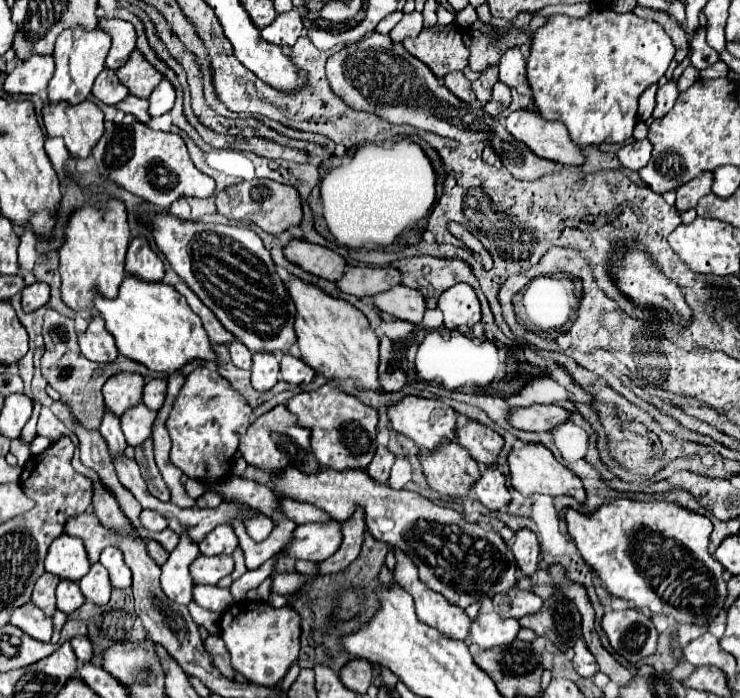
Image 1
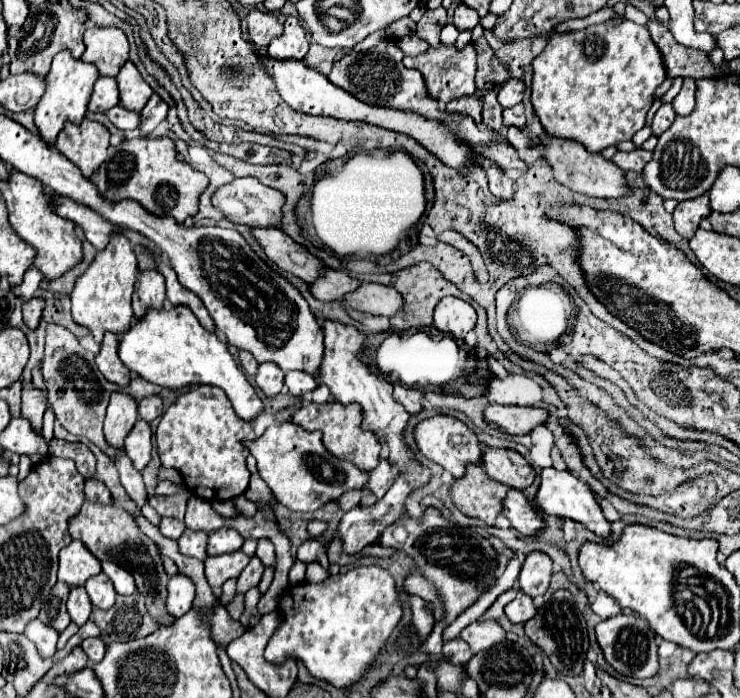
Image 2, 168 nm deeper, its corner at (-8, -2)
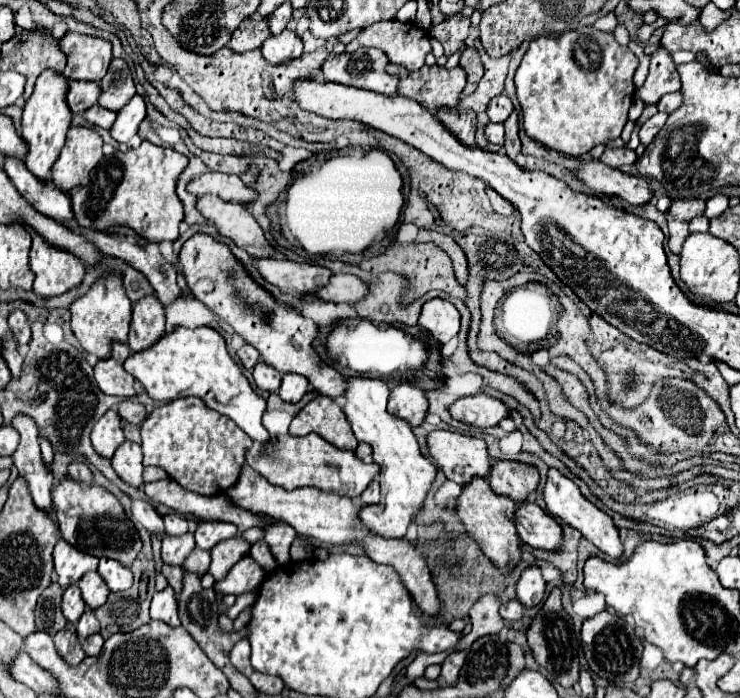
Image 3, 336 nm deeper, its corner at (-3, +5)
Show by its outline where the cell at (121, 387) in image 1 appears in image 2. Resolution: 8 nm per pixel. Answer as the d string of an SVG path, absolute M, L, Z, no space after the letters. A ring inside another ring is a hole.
M113 392L111 400L109 400L109 408L107 408L107 418L105 418L105 436L107 442L115 448L123 446L125 436L129 434L129 430L133 428L133 424L139 418L137 412L139 402L125 392Z

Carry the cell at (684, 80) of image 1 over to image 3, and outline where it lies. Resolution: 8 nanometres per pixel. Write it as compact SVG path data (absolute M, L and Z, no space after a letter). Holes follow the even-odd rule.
M668 93L666 97L662 97L662 101L658 103L658 111L664 111L664 113L672 113L678 109L678 105L682 105L680 99L682 95L680 93Z

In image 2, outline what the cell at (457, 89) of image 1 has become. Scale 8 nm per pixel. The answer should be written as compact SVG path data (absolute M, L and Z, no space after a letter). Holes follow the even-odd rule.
M461 96L451 100L451 104L445 106L447 112L463 112L475 118L475 122L481 120L481 100L477 96Z

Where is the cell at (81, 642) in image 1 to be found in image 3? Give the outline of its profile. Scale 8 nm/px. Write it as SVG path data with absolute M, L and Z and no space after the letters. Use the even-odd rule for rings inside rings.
M100 633L90 635L90 637L86 637L86 639L82 641L82 647L84 647L86 655L100 655L102 645L104 645L104 639L102 639L102 635L100 635Z

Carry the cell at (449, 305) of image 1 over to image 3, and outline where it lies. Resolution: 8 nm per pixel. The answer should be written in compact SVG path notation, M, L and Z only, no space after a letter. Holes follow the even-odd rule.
M430 299L424 303L418 325L426 329L438 345L448 343L460 329L458 309L444 299Z

